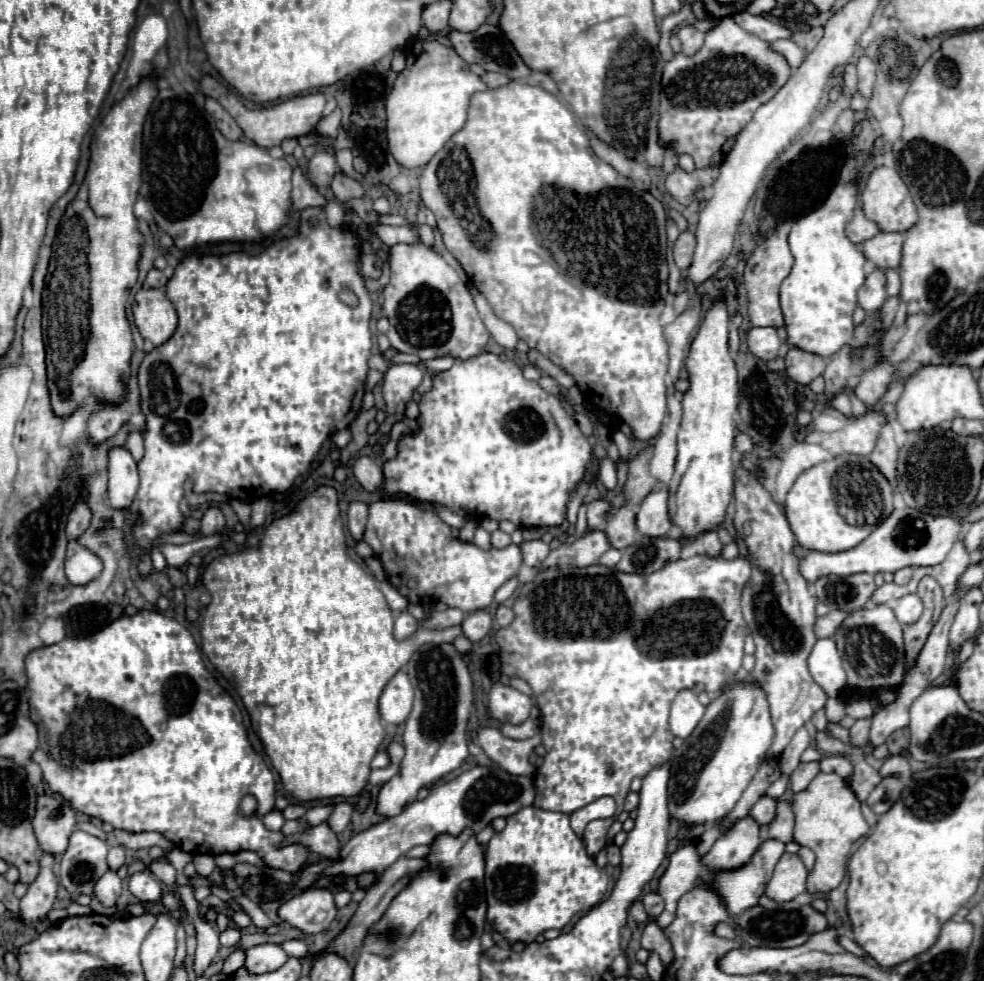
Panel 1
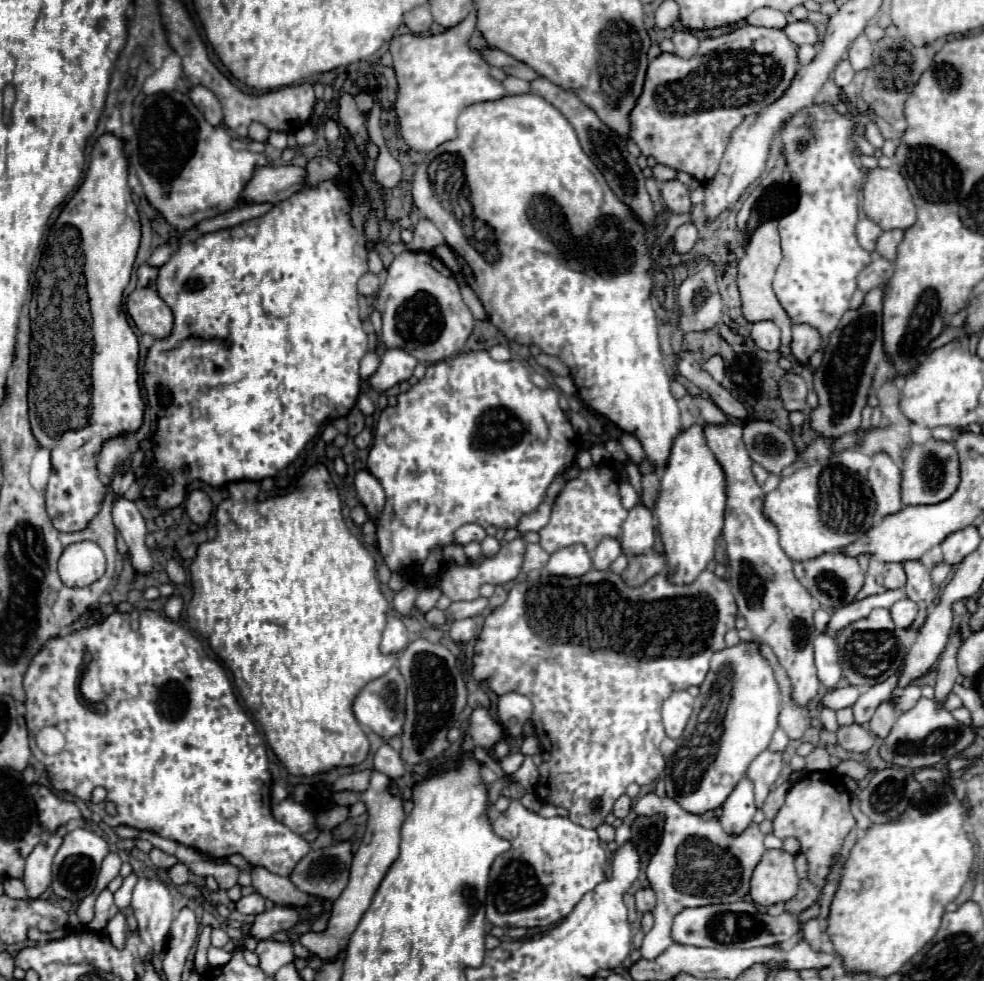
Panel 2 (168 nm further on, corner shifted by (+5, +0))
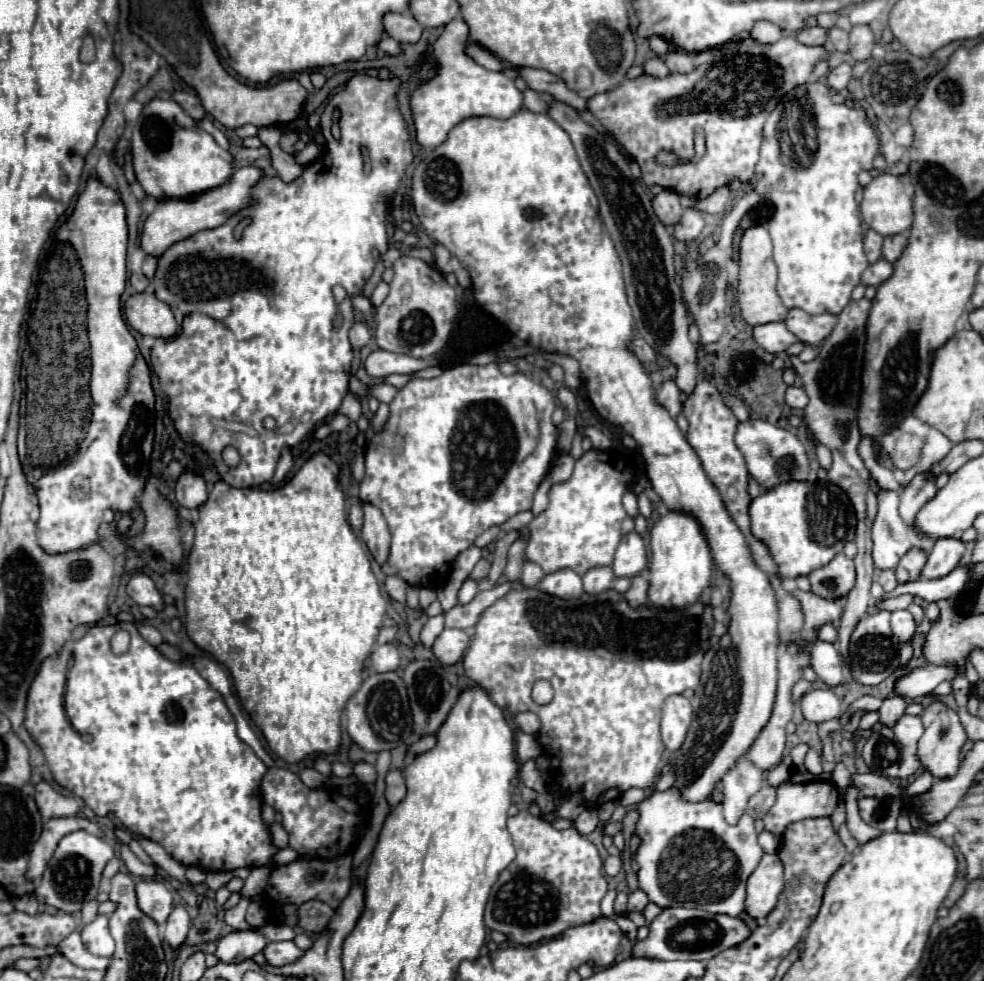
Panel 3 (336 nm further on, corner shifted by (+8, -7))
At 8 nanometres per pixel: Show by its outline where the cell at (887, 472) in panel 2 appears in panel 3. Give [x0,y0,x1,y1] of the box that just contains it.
[872,491,926,571]

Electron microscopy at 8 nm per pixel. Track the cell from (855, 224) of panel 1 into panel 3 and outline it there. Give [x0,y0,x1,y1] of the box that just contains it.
[864,229,884,263]

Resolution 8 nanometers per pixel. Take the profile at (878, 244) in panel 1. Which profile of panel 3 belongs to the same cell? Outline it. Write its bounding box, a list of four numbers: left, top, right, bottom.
[882,235,906,263]

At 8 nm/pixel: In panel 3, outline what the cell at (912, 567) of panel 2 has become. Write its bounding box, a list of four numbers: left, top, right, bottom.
[896,549,926,583]

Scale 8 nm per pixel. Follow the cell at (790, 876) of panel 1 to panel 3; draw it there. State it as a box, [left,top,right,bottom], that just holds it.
[746,855,784,919]

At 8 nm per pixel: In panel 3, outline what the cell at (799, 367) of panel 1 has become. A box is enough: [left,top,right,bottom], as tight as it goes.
[786,311,836,347]

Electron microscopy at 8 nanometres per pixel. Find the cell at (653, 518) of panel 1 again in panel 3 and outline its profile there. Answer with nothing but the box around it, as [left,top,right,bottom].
[614,531,648,577]

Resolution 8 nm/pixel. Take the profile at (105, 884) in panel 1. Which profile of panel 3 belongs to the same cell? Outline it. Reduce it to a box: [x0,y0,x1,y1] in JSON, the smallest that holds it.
[82,915,114,957]

